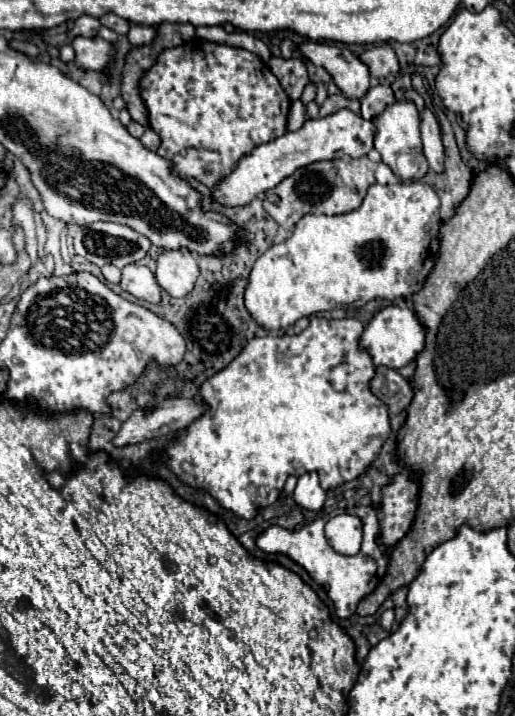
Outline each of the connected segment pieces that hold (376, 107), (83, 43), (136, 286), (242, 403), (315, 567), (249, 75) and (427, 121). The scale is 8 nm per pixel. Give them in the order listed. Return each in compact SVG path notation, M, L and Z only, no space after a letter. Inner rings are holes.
M376 85L372 87L362 99L360 99L360 105L362 105L362 117L372 121L376 119L388 105L394 103L394 93L390 89L390 85Z
M76 37L72 41L72 47L76 51L76 65L82 69L92 69L92 71L104 71L112 65L112 45L104 41L102 37Z
M136 263L126 265L122 269L120 287L140 301L148 301L154 305L158 305L162 301L162 295L160 295L162 289L160 289L158 281L156 281L154 273L144 265L136 265Z
M312 317L310 325L298 333L298 335L282 335L282 337L256 337L252 339L244 351L224 369L218 371L212 379L206 379L200 387L200 397L210 405L210 411L204 413L200 419L196 419L192 425L186 427L186 431L172 441L164 451L162 457L166 461L166 465L186 483L190 483L192 487L202 487L206 489L222 507L234 511L238 517L244 519L252 519L252 515L256 515L256 507L266 507L272 505L284 487L284 481L288 477L300 477L304 473L316 471L320 475L320 485L322 489L334 489L340 487L346 481L354 481L360 473L364 473L372 461L378 457L386 437L390 435L390 421L388 421L388 407L370 391L370 381L374 377L374 363L372 357L366 349L360 347L360 337L362 337L364 325L354 319L354 317L346 317L346 319L324 319L324 317Z
M360 507L360 519L364 523L364 541L362 541L360 555L354 555L354 557L344 557L336 553L330 545L326 545L324 525L328 519L330 515L324 515L314 523L304 525L298 531L286 531L278 525L272 525L264 533L260 533L256 543L264 553L284 553L290 559L294 559L298 565L302 565L310 573L310 577L318 585L328 583L328 597L334 601L334 605L340 605L340 619L346 619L356 613L360 599L370 595L382 581L388 567L388 549L374 543L374 535L378 533L378 519L372 507Z
M198 37L178 47L164 49L158 55L154 65L140 79L140 97L148 111L148 125L158 135L164 131L166 135L172 135L170 137L172 143L168 143L172 155L192 145L210 151L224 151L224 155L232 155L232 159L242 159L260 143L268 143L278 135L286 133L288 109L290 109L288 95L284 95L284 89L280 87L278 79L272 75L272 71L268 71L268 65L262 63L258 55L240 47L218 45Z
M424 109L420 119L422 119L422 123L420 123L422 147L424 147L424 155L428 159L428 165L432 171L444 173L444 145L442 145L438 121L430 109Z

